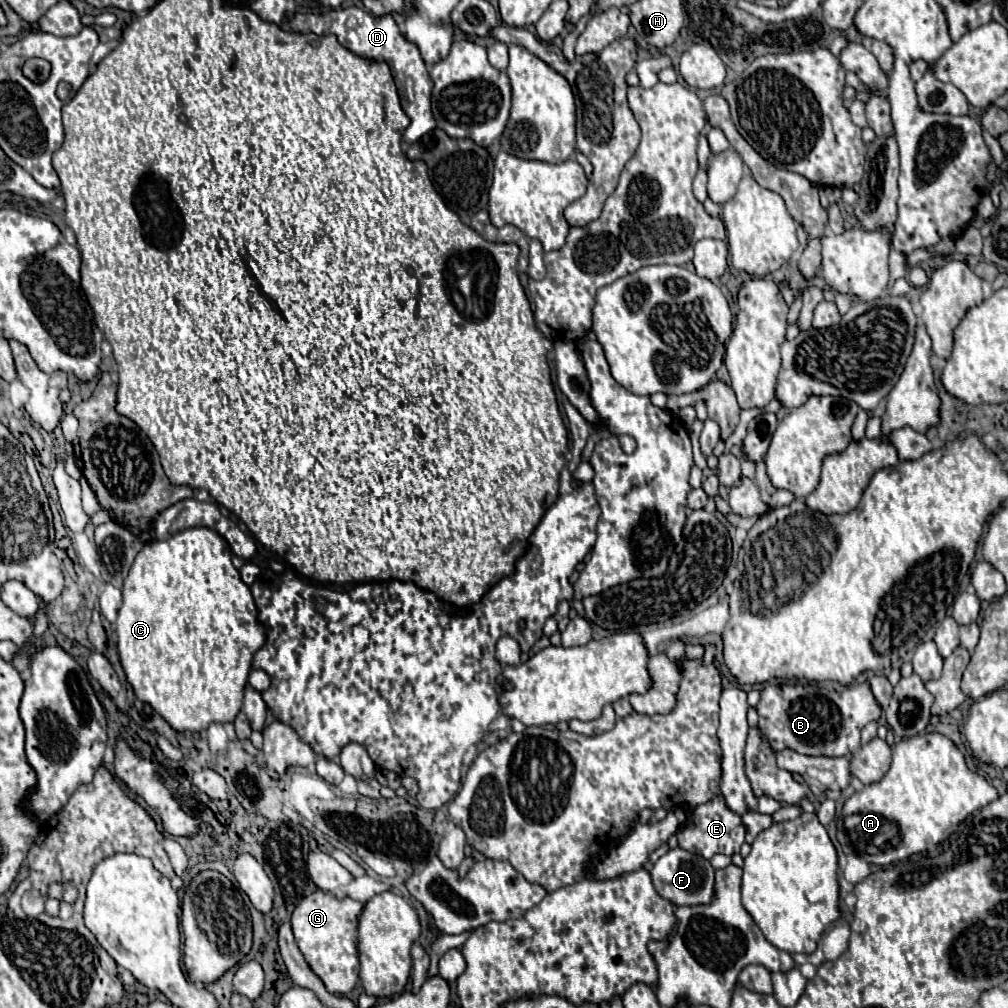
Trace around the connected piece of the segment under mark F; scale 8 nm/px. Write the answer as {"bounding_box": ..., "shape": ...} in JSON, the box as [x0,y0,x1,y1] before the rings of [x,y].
{"bounding_box":[649,847,715,905],"shape":[[[681,847],[669,849],[663,857],[659,857],[657,863],[649,869],[653,885],[657,893],[671,901],[673,905],[697,905],[697,903],[709,903],[713,899],[713,883],[715,883],[715,869],[711,863],[691,851],[685,851]]]}

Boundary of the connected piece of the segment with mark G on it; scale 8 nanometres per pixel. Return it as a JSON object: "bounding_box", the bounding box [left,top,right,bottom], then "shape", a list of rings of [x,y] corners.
{"bounding_box":[291,891,363,995],"shape":[[[313,891],[301,899],[291,915],[293,935],[311,971],[323,981],[325,989],[335,995],[347,995],[359,981],[359,951],[357,951],[357,917],[363,903],[355,899],[337,899],[335,895]]]}

